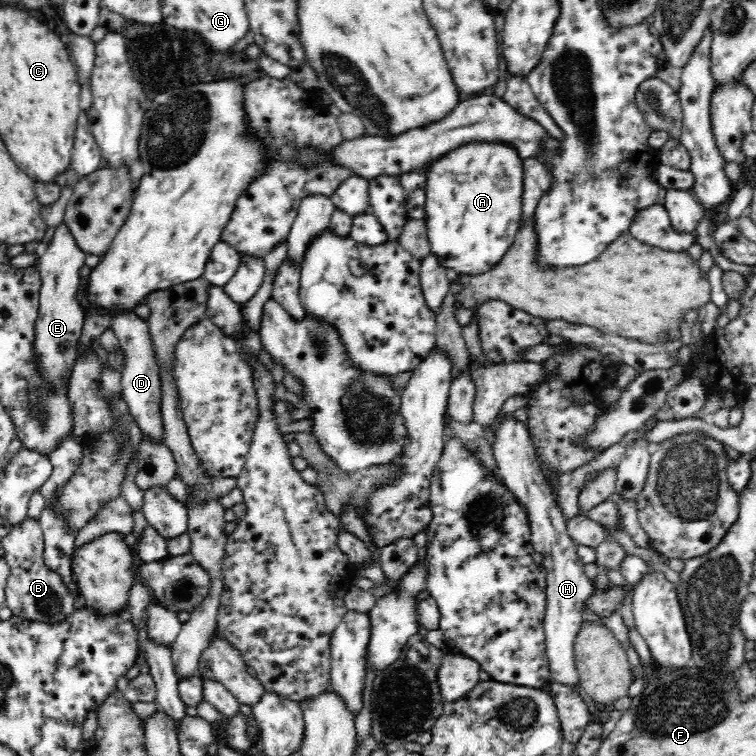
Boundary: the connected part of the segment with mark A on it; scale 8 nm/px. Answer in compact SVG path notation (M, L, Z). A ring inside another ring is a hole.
M468 143L441 156L428 171L423 216L438 266L459 276L492 270L515 242L521 224L522 158L504 143Z

